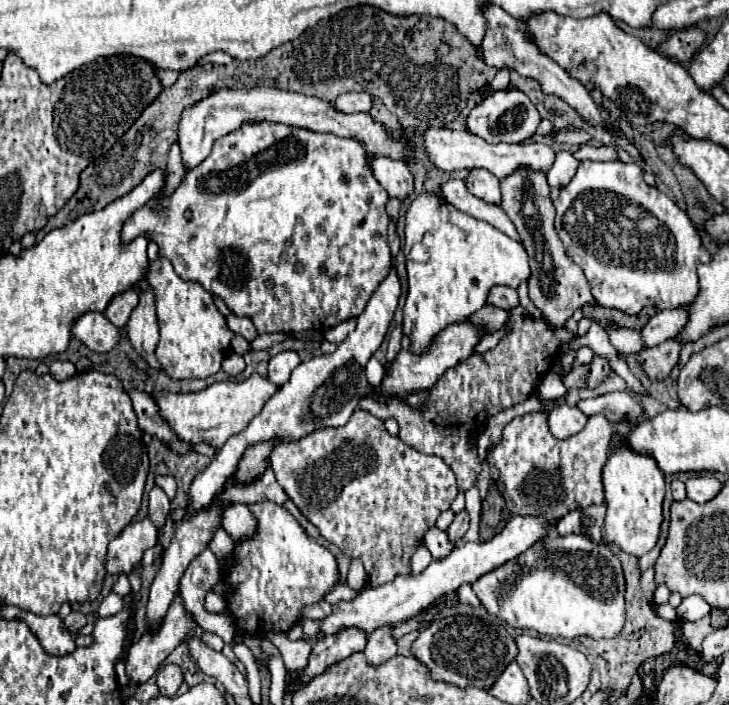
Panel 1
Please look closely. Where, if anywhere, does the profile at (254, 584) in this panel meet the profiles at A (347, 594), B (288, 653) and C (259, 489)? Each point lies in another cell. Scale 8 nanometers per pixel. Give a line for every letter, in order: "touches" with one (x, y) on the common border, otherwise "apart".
A: touches (331, 590)
B: touches (275, 631)
C: touches (266, 500)

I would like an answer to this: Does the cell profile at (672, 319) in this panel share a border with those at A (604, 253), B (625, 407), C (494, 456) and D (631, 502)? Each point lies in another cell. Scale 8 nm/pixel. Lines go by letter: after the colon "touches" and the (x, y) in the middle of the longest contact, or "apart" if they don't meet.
A: touches (671, 308)
B: apart
C: apart
D: apart

